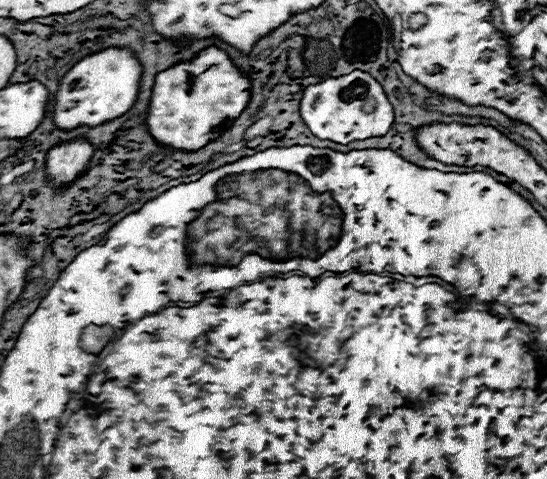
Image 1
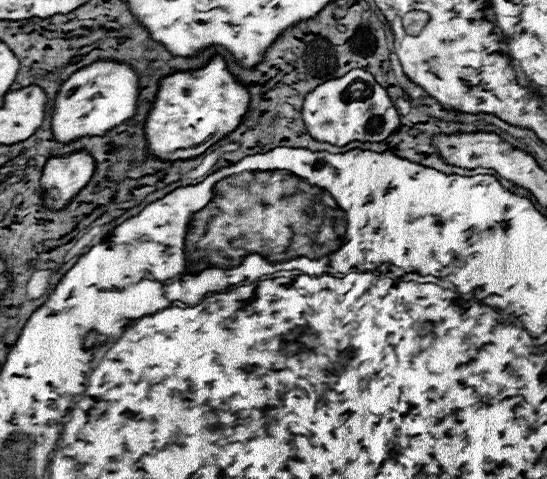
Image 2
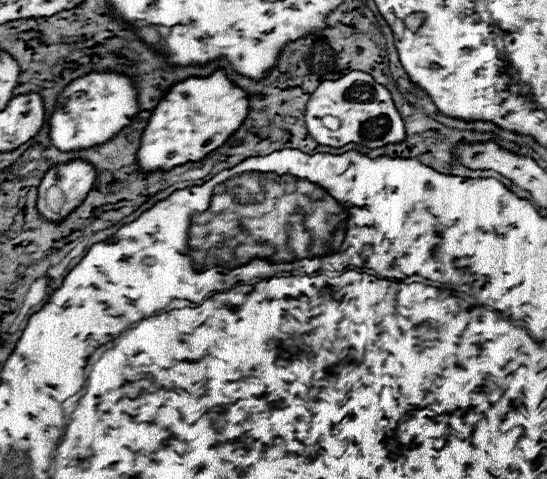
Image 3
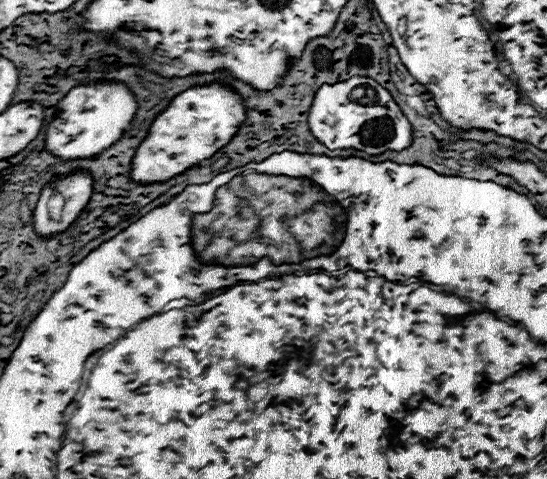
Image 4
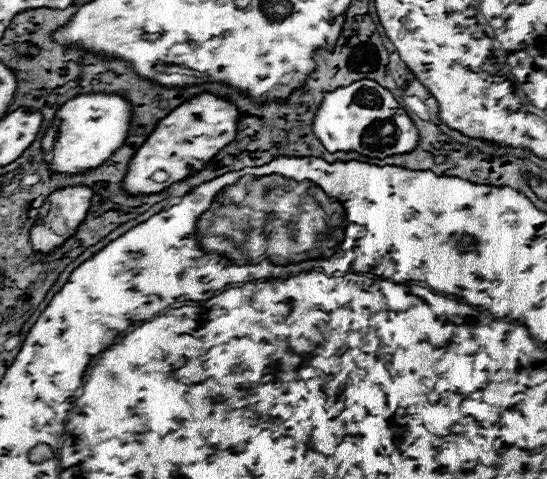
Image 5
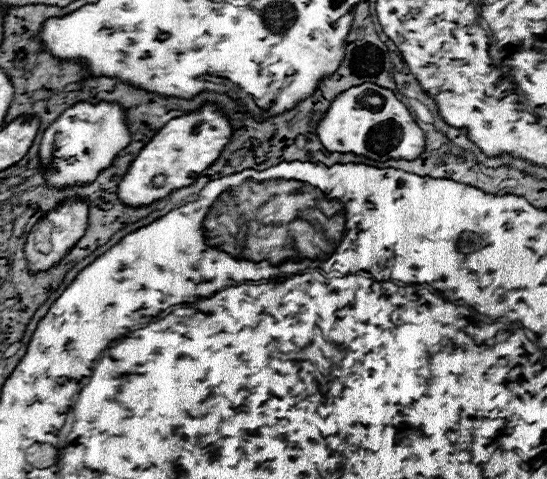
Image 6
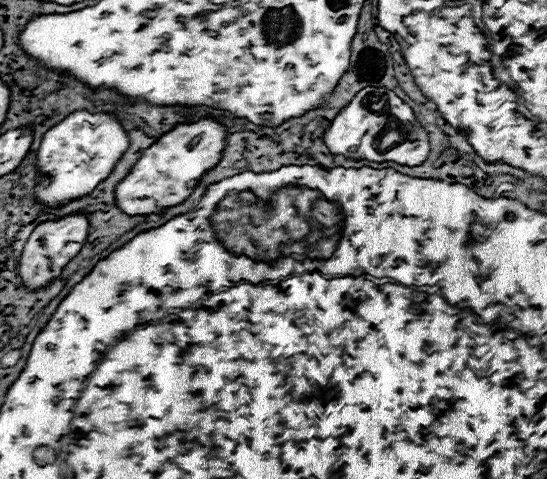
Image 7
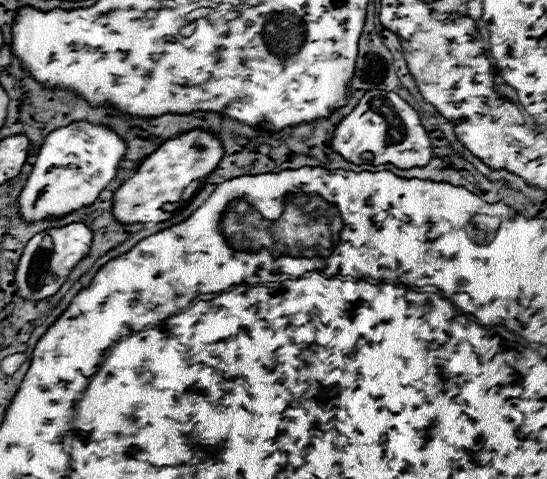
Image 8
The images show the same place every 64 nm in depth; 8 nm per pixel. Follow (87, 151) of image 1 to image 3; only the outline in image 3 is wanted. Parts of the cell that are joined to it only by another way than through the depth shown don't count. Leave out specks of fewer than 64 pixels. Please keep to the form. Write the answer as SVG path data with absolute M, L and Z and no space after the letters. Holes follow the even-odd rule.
M70 160L66 164L52 166L44 174L40 188L38 188L38 210L50 220L66 218L84 200L84 196L88 194L88 190L94 184L94 178L96 178L94 166L86 164L86 160ZM52 186L60 188L60 192L64 196L64 204L60 206L58 214L54 214L46 206L46 194Z

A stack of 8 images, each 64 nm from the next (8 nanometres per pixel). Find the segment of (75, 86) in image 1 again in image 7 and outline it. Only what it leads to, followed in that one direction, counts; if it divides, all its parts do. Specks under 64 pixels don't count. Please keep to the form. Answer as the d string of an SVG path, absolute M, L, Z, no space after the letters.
M72 112L42 136L38 150L38 176L34 186L36 200L54 206L72 198L88 196L116 166L128 148L128 136L116 116L106 112Z

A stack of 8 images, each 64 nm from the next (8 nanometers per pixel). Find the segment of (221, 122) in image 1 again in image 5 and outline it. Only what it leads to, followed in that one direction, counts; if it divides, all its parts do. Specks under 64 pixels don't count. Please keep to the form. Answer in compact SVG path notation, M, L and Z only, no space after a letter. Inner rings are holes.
M210 92L196 94L194 98L188 98L180 106L170 112L170 116L164 116L154 132L148 136L148 140L138 148L134 154L134 160L130 160L128 174L124 178L124 186L130 194L150 194L160 192L174 184L176 180L186 178L192 172L198 172L204 168L204 164L214 158L226 144L230 144L236 136L240 112L238 106L226 98L220 98ZM162 170L168 174L166 182L156 182L152 176Z

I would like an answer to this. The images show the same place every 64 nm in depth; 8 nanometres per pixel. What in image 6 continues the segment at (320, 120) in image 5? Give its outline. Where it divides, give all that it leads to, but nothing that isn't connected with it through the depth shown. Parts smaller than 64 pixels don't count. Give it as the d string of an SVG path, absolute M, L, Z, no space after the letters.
M360 84L338 94L316 126L316 136L328 152L352 152L370 160L414 160L424 150L424 132L414 122L410 110L378 84Z

